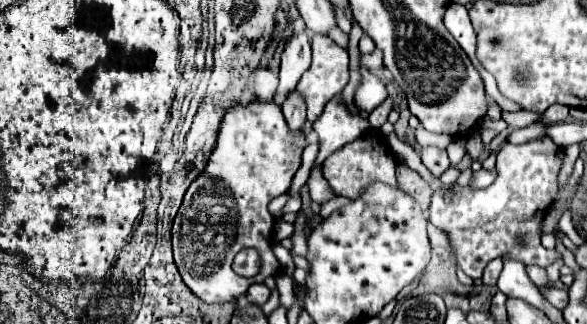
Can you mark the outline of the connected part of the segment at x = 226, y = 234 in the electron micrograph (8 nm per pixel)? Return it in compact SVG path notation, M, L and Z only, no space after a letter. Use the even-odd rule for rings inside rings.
M249 103L247 107L237 105L229 109L221 121L221 131L217 137L217 147L205 167L205 171L191 183L191 187L185 193L183 205L173 221L173 257L175 265L185 281L185 285L193 291L195 297L199 297L203 303L215 305L215 303L227 303L237 301L243 297L253 283L265 283L267 277L273 277L281 271L281 263L273 255L271 249L271 233L275 227L275 217L269 213L267 205L271 199L283 195L295 171L301 165L301 153L307 145L307 137L293 139L293 135L287 129L287 123L283 119L281 107L275 103ZM253 247L263 255L263 269L257 277L241 277L233 271L233 257L245 249Z

